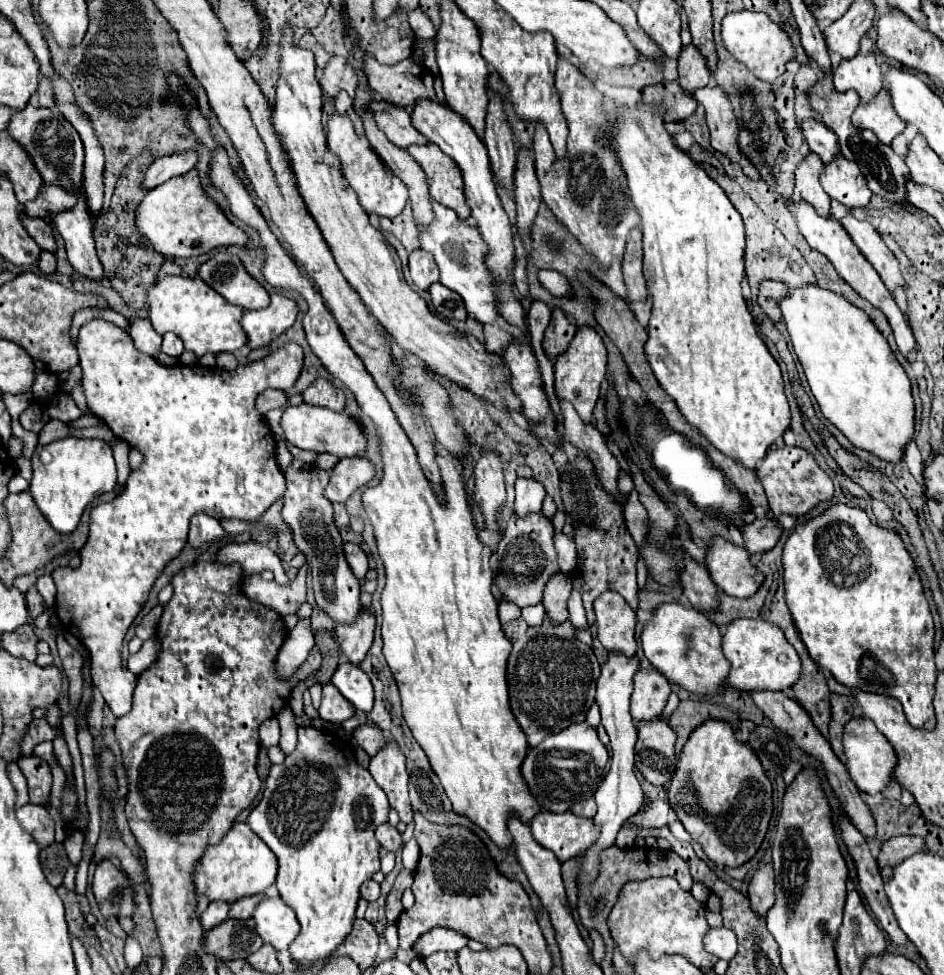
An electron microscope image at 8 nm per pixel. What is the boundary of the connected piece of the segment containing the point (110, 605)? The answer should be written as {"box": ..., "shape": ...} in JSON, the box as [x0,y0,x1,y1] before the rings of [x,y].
{"box":[51,320,303,718],"shape":[[[91,320],[87,322],[85,326],[81,326],[79,330],[79,344],[77,344],[77,350],[79,350],[79,364],[83,368],[83,388],[85,388],[85,396],[87,396],[87,406],[91,408],[91,412],[95,416],[99,416],[101,420],[107,422],[107,426],[113,430],[113,434],[129,444],[133,444],[137,450],[141,450],[145,454],[145,460],[143,464],[133,470],[127,478],[127,484],[123,488],[123,492],[113,500],[113,502],[107,502],[107,504],[99,504],[91,510],[91,524],[89,524],[89,538],[87,538],[87,544],[83,546],[83,550],[79,552],[81,554],[81,566],[79,568],[55,568],[51,572],[53,580],[55,580],[55,586],[57,586],[57,602],[55,602],[55,610],[57,610],[57,616],[61,620],[61,624],[75,636],[79,638],[79,642],[87,648],[87,652],[91,654],[91,676],[93,676],[93,684],[101,690],[107,706],[111,708],[111,712],[119,718],[119,716],[125,716],[129,710],[131,710],[131,700],[133,700],[133,688],[135,688],[135,680],[137,676],[131,674],[129,670],[123,670],[121,668],[121,646],[123,646],[123,636],[127,632],[127,628],[131,626],[131,622],[135,620],[135,616],[139,614],[139,610],[143,608],[143,604],[147,602],[147,596],[149,596],[149,590],[153,586],[153,582],[157,580],[157,576],[163,572],[163,568],[167,566],[169,560],[173,560],[181,548],[185,546],[187,542],[187,532],[189,532],[189,520],[193,514],[197,512],[203,512],[207,516],[213,516],[217,520],[221,518],[239,518],[239,520],[245,520],[245,522],[259,522],[261,516],[269,510],[271,504],[275,504],[283,492],[285,492],[285,476],[281,472],[281,468],[277,470],[277,460],[275,460],[275,436],[273,432],[269,430],[265,418],[255,410],[255,398],[267,390],[267,388],[277,388],[277,390],[289,390],[295,380],[299,378],[299,372],[303,368],[303,350],[299,344],[285,344],[283,348],[275,350],[273,354],[265,356],[263,360],[257,360],[257,362],[245,362],[245,364],[239,364],[235,370],[223,370],[223,368],[203,368],[203,366],[163,366],[159,362],[155,362],[149,354],[143,354],[139,352],[131,338],[125,334],[125,330],[121,330],[119,326],[111,324],[111,322],[105,322],[105,320]]]}

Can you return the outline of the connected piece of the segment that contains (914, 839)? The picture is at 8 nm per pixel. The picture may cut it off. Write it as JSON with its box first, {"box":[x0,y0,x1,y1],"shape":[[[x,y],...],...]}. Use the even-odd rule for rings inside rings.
{"box":[877,836,925,876],"shape":[[[895,836],[887,842],[883,842],[879,856],[877,856],[877,864],[879,864],[881,874],[887,876],[891,872],[889,864],[893,868],[901,860],[905,860],[917,852],[923,852],[923,850],[925,850],[925,840],[921,836]],[[917,844],[919,844],[919,850],[917,850]]]}

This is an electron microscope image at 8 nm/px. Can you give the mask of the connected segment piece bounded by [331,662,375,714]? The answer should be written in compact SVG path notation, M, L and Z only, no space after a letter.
M343 662L339 664L337 672L333 674L331 684L335 684L335 688L357 708L363 710L365 714L371 712L373 708L373 684L369 680L369 676L355 664L351 662Z

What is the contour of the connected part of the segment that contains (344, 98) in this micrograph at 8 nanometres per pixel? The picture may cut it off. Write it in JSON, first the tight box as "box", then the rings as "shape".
{"box":[335,92,363,134],"shape":[[[339,92],[337,96],[335,96],[335,112],[339,112],[339,114],[345,114],[345,116],[349,116],[351,118],[351,122],[355,124],[355,128],[357,128],[357,132],[359,134],[363,134],[363,126],[361,126],[361,118],[355,114],[355,110],[353,110],[353,100],[345,94],[345,92]]]}

